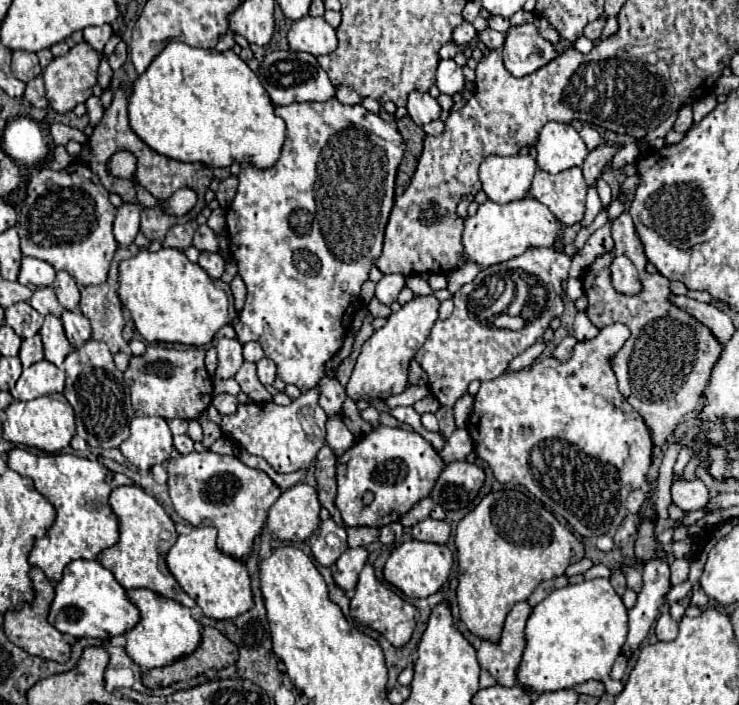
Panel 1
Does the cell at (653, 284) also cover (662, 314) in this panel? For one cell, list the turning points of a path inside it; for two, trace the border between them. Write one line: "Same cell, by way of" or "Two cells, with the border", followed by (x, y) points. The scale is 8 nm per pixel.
Same cell, by way of (660, 299)

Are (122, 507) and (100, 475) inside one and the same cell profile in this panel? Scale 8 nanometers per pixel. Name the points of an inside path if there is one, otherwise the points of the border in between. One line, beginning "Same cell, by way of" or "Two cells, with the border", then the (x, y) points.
Two cells, with the border (98, 559), (105, 549), (114, 547), (120, 537), (119, 519), (117, 519), (117, 515), (113, 513), (109, 505), (111, 491), (117, 487), (134, 485)

